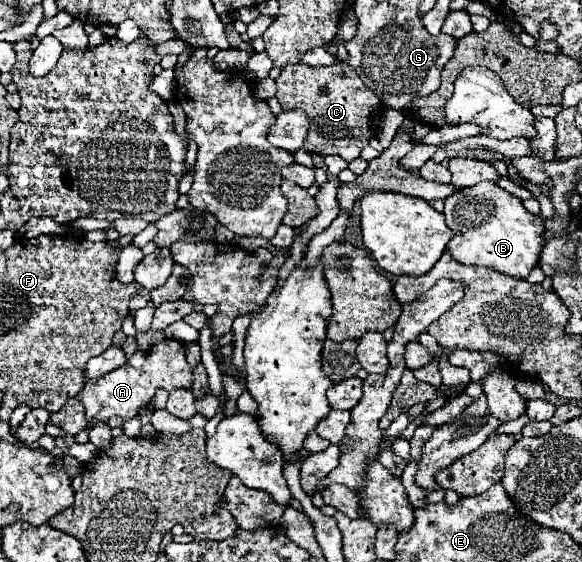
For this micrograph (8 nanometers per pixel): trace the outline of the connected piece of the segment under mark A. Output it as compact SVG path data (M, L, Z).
M165 338L149 350L147 360L141 368L133 368L131 364L125 364L105 376L101 376L93 384L85 384L85 388L79 392L77 398L85 404L85 412L87 412L89 422L93 422L93 420L105 422L113 416L129 420L129 418L137 416L139 410L153 400L153 396L159 388L163 388L167 392L177 390L177 388L189 390L191 382L193 382L193 372L185 360L185 344Z

